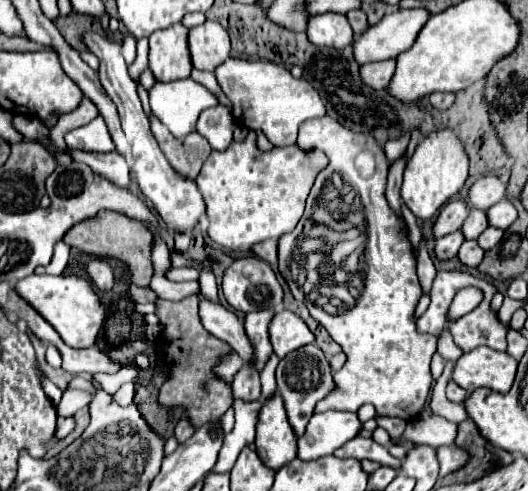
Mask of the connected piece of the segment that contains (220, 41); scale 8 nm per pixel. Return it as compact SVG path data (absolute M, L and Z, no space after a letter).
M205 21L203 25L189 31L189 51L193 67L201 71L213 71L229 57L231 41L219 23Z

